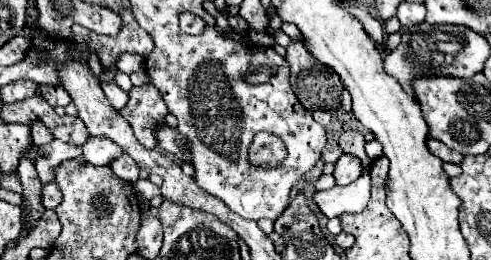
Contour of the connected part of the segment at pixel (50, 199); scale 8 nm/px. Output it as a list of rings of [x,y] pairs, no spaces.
[[[56,182],[44,184],[42,192],[44,192],[44,198],[42,198],[44,208],[56,208],[62,202],[62,194],[58,192],[58,184]]]

